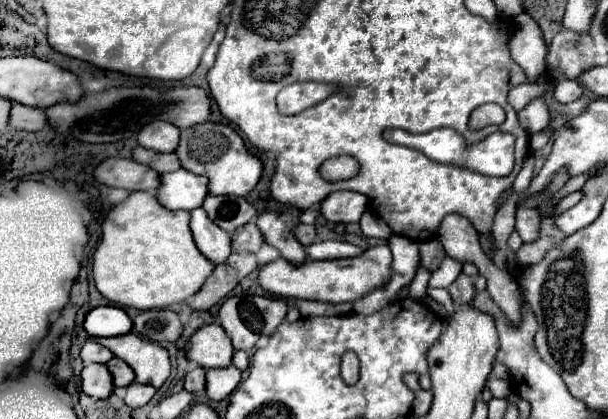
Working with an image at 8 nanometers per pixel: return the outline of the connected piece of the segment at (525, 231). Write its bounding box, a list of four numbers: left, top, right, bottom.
[515,199,541,243]

